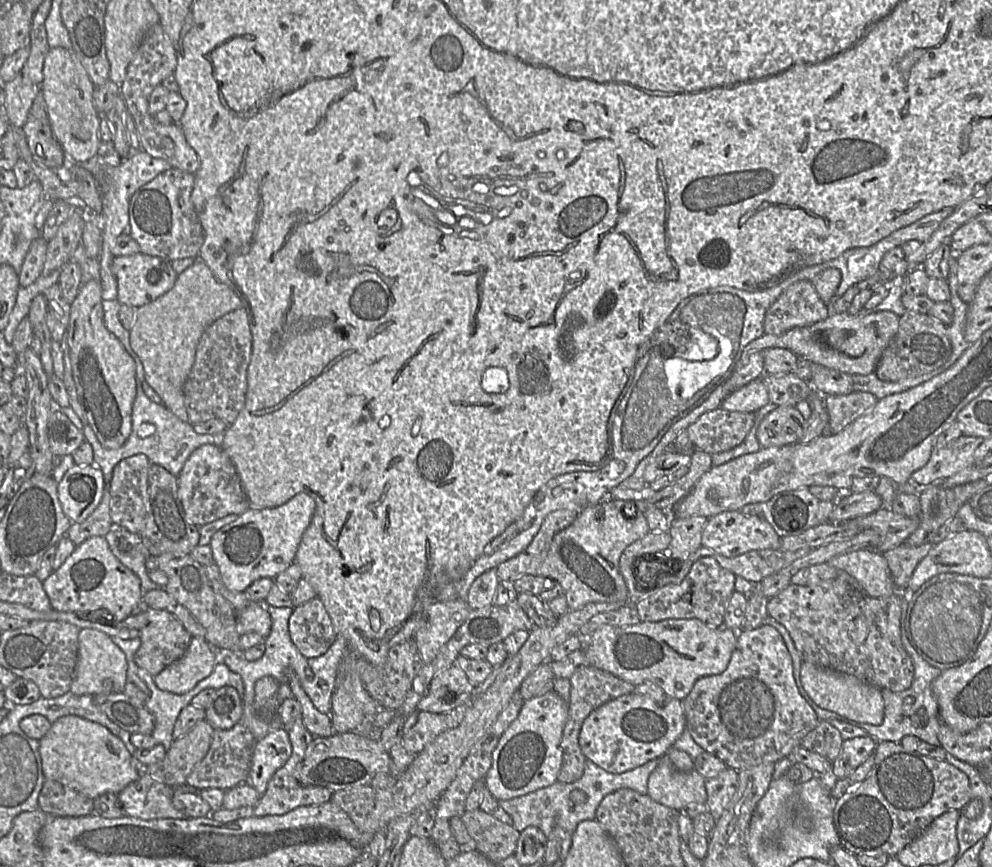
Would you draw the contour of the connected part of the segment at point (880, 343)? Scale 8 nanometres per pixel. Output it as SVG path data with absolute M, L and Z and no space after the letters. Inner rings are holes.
M891 311L871 313L864 317L850 315L847 312L831 313L824 321L793 328L781 335L764 333L744 348L738 364L752 352L762 352L768 348L784 348L812 364L819 364L849 375L869 375L875 371L882 353L897 334L899 320L900 318Z

